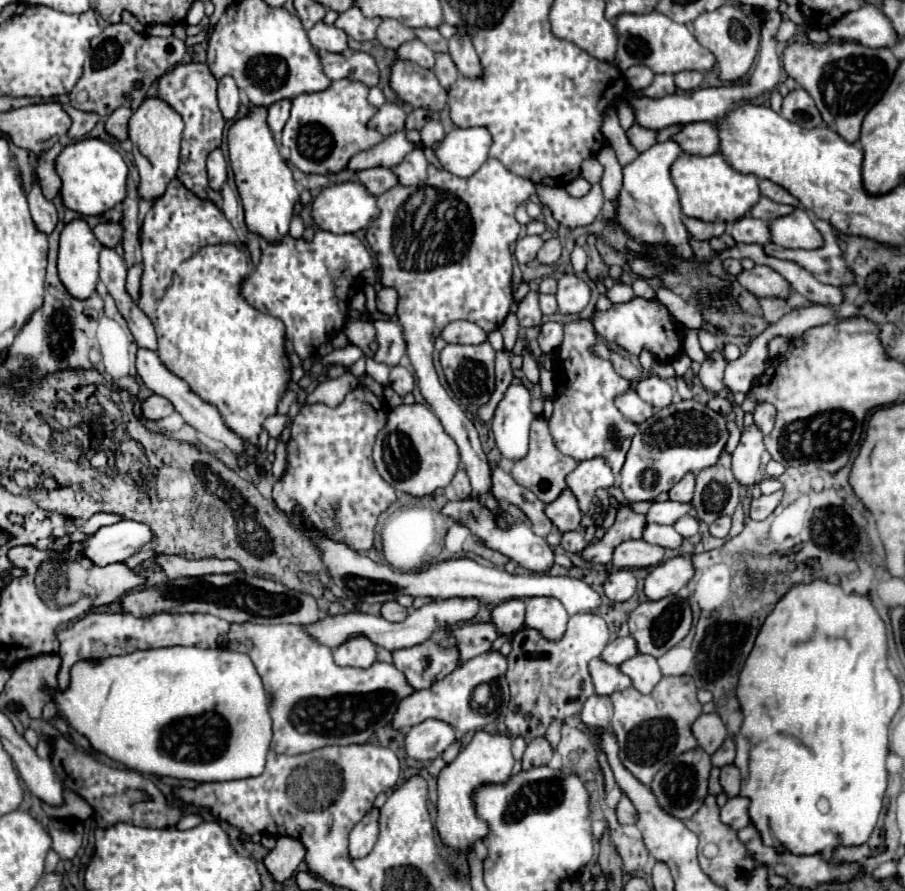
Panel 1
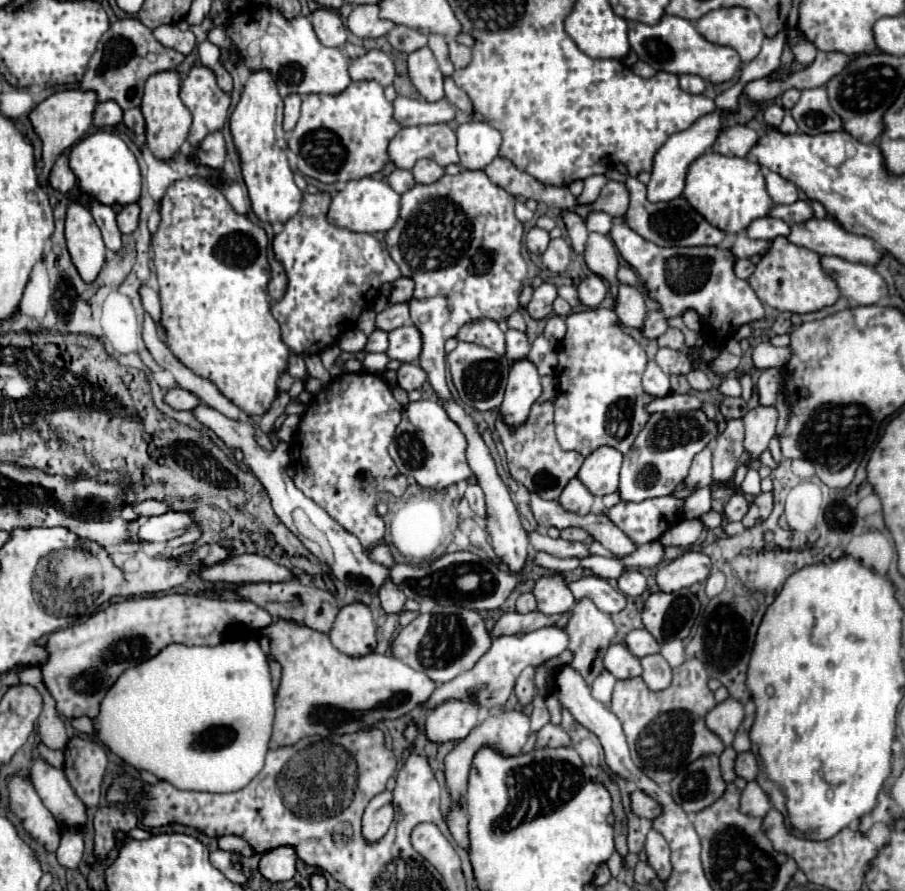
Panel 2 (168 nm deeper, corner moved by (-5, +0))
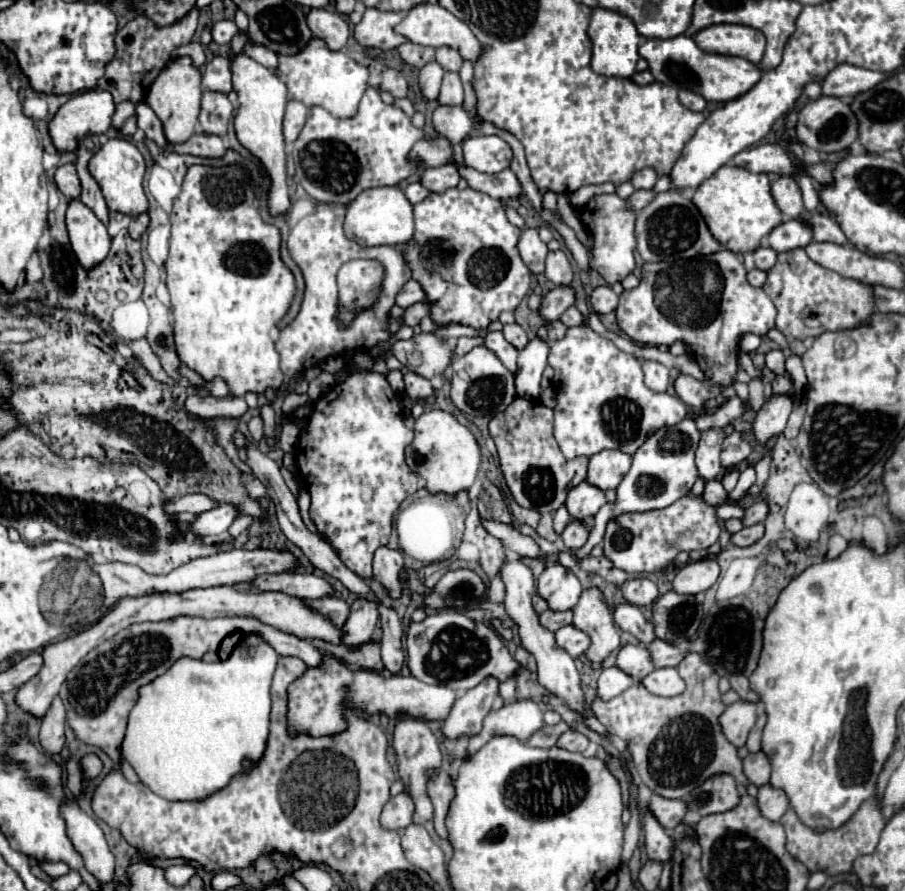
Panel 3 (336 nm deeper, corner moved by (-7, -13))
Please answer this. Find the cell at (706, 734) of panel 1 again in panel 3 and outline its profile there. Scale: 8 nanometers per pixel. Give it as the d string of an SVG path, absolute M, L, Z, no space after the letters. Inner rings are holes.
M737 700L731 706L727 706L727 710L721 714L719 722L723 726L727 740L731 744L735 744L737 748L741 748L741 746L745 746L749 730L757 722L757 704Z

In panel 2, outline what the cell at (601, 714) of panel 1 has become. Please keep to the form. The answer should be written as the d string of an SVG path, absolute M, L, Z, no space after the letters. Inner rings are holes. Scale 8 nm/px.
M603 671L595 683L591 685L591 693L597 701L601 701L603 705L609 705L611 703L611 697L613 697L613 687L615 687L615 677L607 671Z

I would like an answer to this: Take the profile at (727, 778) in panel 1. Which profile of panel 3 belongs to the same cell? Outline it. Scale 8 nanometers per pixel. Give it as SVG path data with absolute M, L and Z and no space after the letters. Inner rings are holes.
M763 752L749 754L743 760L743 770L745 770L745 776L749 778L749 782L755 784L755 786L763 786L763 784L769 782L771 764L769 764L769 758Z

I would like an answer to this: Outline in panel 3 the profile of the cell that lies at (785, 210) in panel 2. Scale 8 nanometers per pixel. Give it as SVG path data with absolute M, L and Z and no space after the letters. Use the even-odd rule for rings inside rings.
M816 213L813 216L801 216L807 224L813 226L813 238L817 242L835 242L835 244L849 244L847 238L843 238L843 230L837 224L837 220L829 213Z

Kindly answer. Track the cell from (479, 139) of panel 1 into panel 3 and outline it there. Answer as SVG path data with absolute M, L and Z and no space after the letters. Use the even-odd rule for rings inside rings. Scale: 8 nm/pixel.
M469 136L463 142L465 164L487 174L501 172L511 164L511 148L499 136Z

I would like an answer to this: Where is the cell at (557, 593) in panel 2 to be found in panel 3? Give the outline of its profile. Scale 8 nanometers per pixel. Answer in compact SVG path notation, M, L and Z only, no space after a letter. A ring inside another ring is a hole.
M555 562L541 572L537 580L537 590L549 602L551 610L569 610L577 604L583 586L569 568Z

